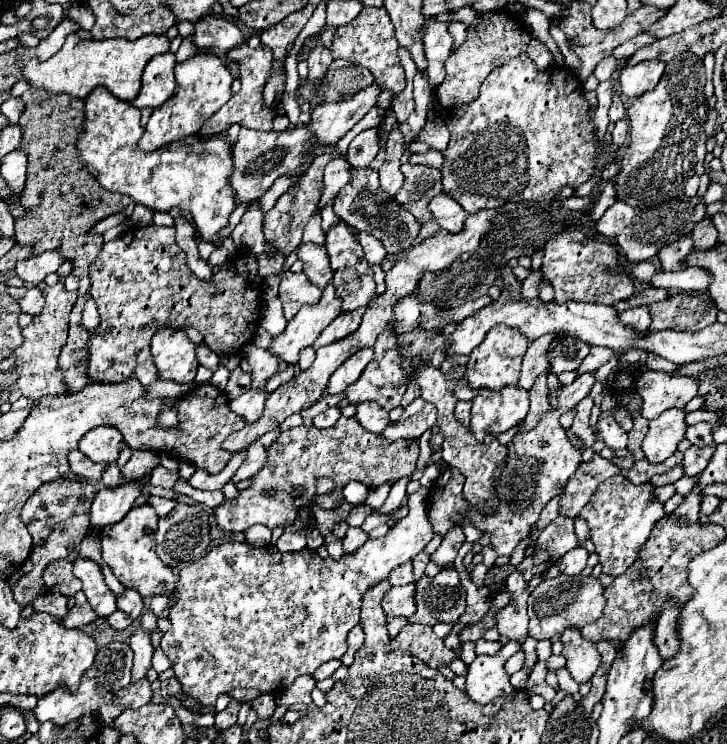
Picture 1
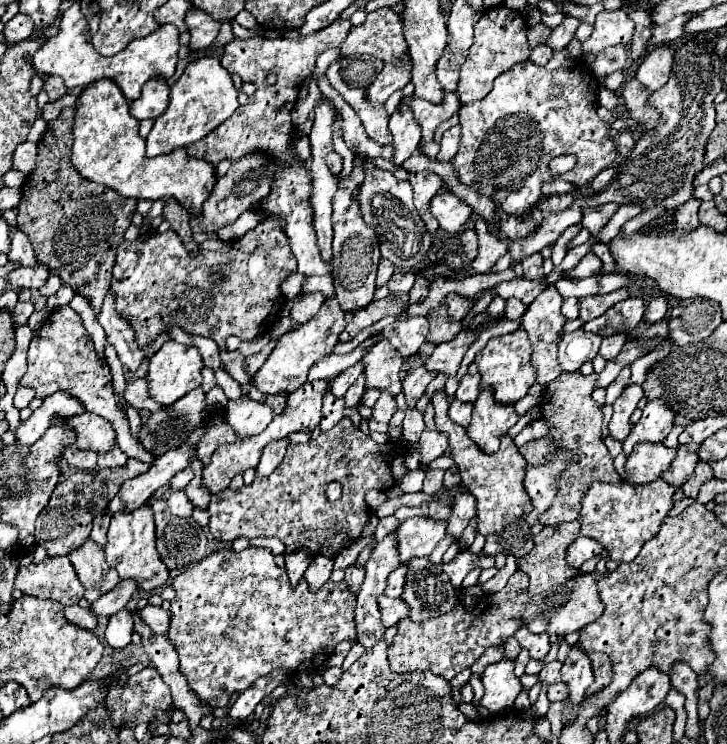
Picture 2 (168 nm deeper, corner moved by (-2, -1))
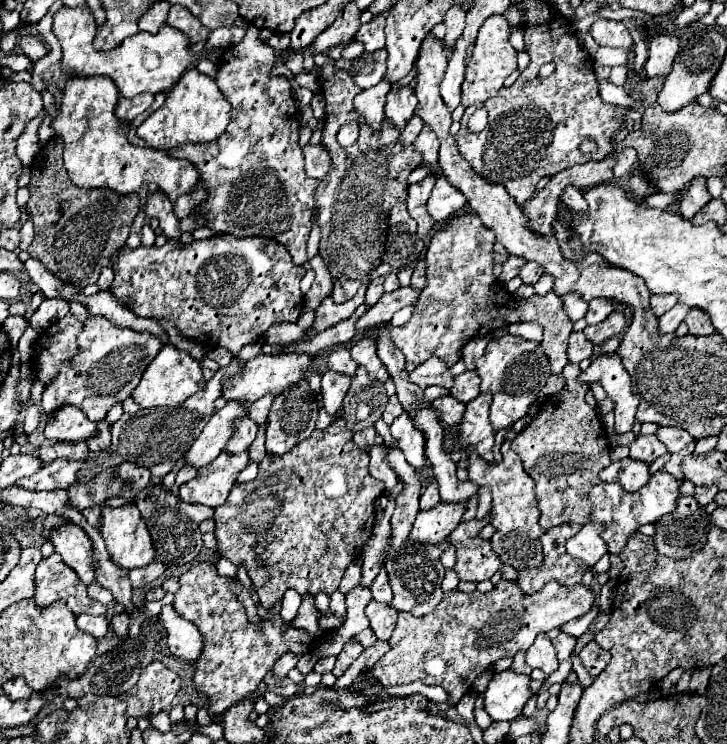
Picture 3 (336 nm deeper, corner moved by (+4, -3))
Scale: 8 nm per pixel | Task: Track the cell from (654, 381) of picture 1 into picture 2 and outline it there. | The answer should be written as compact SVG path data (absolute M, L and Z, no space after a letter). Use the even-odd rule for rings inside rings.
M662 399L648 401L648 405L642 409L640 421L632 427L632 433L622 443L622 451L630 455L634 445L640 441L650 441L650 443L664 441L674 427L674 417L676 413Z

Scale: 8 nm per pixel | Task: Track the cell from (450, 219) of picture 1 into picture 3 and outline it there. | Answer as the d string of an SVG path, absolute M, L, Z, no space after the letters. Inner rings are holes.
M438 177L432 195L428 199L428 213L434 217L434 221L440 223L446 221L458 209L462 209L466 203L468 199L462 195L462 191L450 185L446 177Z

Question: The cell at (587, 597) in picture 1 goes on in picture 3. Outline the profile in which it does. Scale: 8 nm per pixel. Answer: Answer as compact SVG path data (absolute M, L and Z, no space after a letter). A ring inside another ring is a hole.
M502 579L490 593L462 593L458 589L446 591L442 603L424 617L398 613L396 629L388 641L390 651L376 661L376 665L372 667L372 677L376 677L382 685L406 685L422 679L426 685L442 687L448 693L448 703L456 707L458 701L472 691L474 679L480 673L484 673L490 665L494 665L502 657L512 657L520 649L528 649L538 633L548 633L572 619L582 617L586 611L590 611L592 603L592 589L586 589L584 585L566 587L558 581L548 581L538 593L528 597L522 595L516 583L510 583L506 579Z

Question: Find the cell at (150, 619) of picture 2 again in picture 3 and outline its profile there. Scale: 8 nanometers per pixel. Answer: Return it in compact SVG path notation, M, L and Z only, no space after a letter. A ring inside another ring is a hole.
M164 605L158 621L166 629L168 649L174 657L194 663L202 655L202 649L204 649L202 633L194 623L188 623L184 617L180 617L172 605Z

